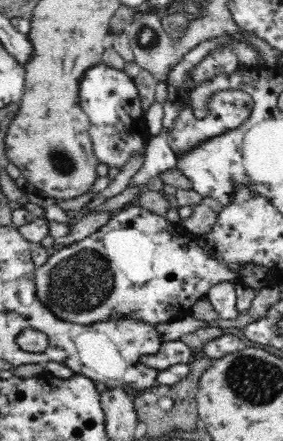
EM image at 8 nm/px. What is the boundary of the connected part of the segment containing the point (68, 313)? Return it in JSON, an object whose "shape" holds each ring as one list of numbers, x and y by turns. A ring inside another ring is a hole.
{"shape":[[137,203,121,208,114,213,108,222,107,225,104,225,104,228,101,228,93,235,84,237,82,241,76,241,76,243,64,247,57,247,54,254,48,257,48,261,36,269,36,275,34,277,34,282,36,282,36,297,42,301,42,304,48,306,48,309,52,310,52,313,56,314,56,317,60,318,60,320,76,322,76,324,83,326,109,320,112,316,132,316,132,318,138,318,138,320,144,320,144,322,156,326,159,323,178,321,178,319,184,319,184,317,191,315,192,305,194,305,198,299,207,295,210,286,223,281,232,283,240,281,239,274,236,274,236,272,228,268,223,261,219,261,219,259,212,257,207,251,204,251,203,243,200,242,200,235,186,232,180,225,180,222,173,224,168,221,165,216,152,213]]}

